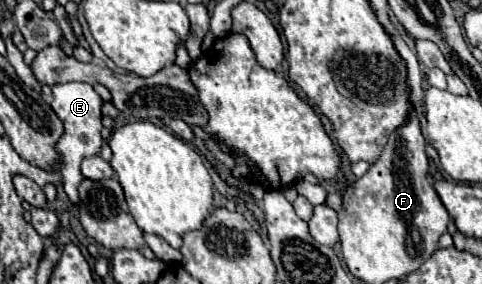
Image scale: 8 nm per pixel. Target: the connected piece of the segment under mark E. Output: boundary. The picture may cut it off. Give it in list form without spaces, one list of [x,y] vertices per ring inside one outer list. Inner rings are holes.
[[[75,81],[65,83],[65,85],[55,85],[53,87],[53,97],[55,99],[51,101],[51,107],[65,125],[65,133],[57,143],[57,151],[61,153],[63,187],[65,187],[65,193],[71,199],[71,203],[79,205],[77,187],[83,181],[79,165],[85,157],[99,155],[99,149],[103,145],[103,139],[101,139],[101,127],[103,127],[103,123],[101,123],[101,119],[103,119],[101,105],[103,105],[103,99],[93,91],[93,87],[89,83],[75,83]]]

